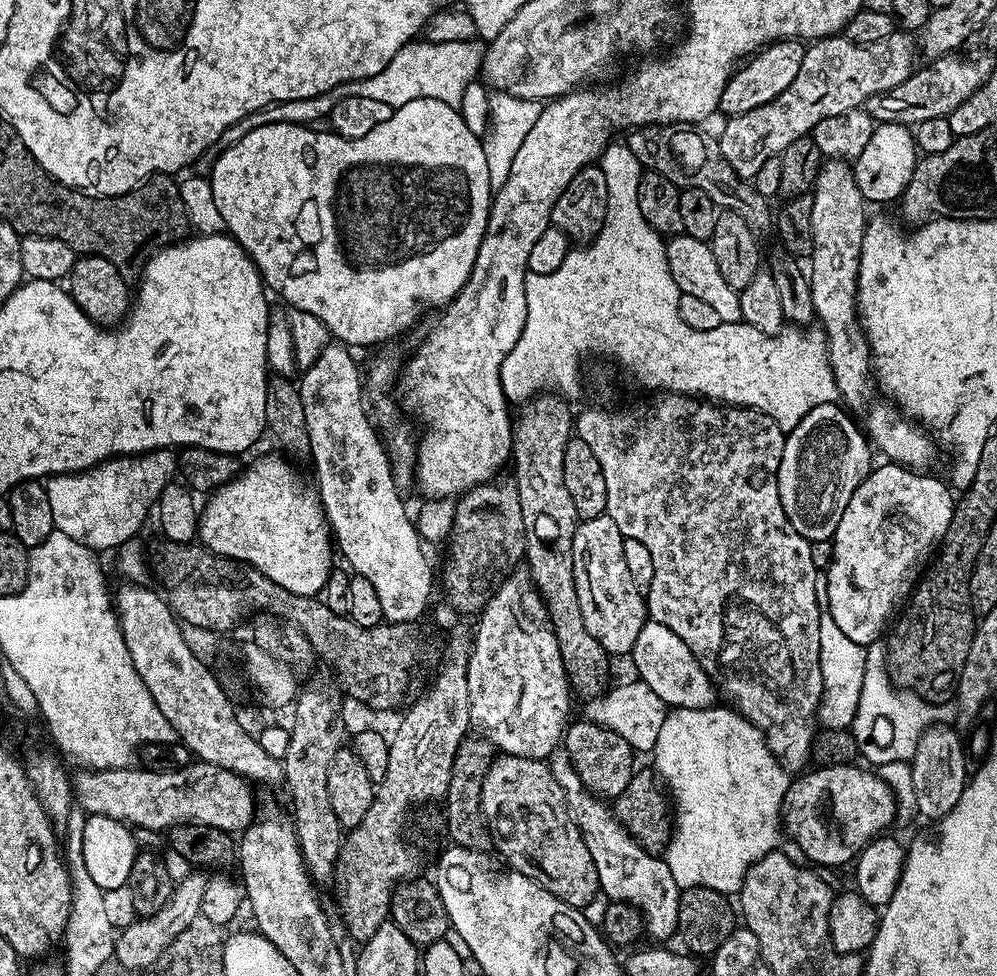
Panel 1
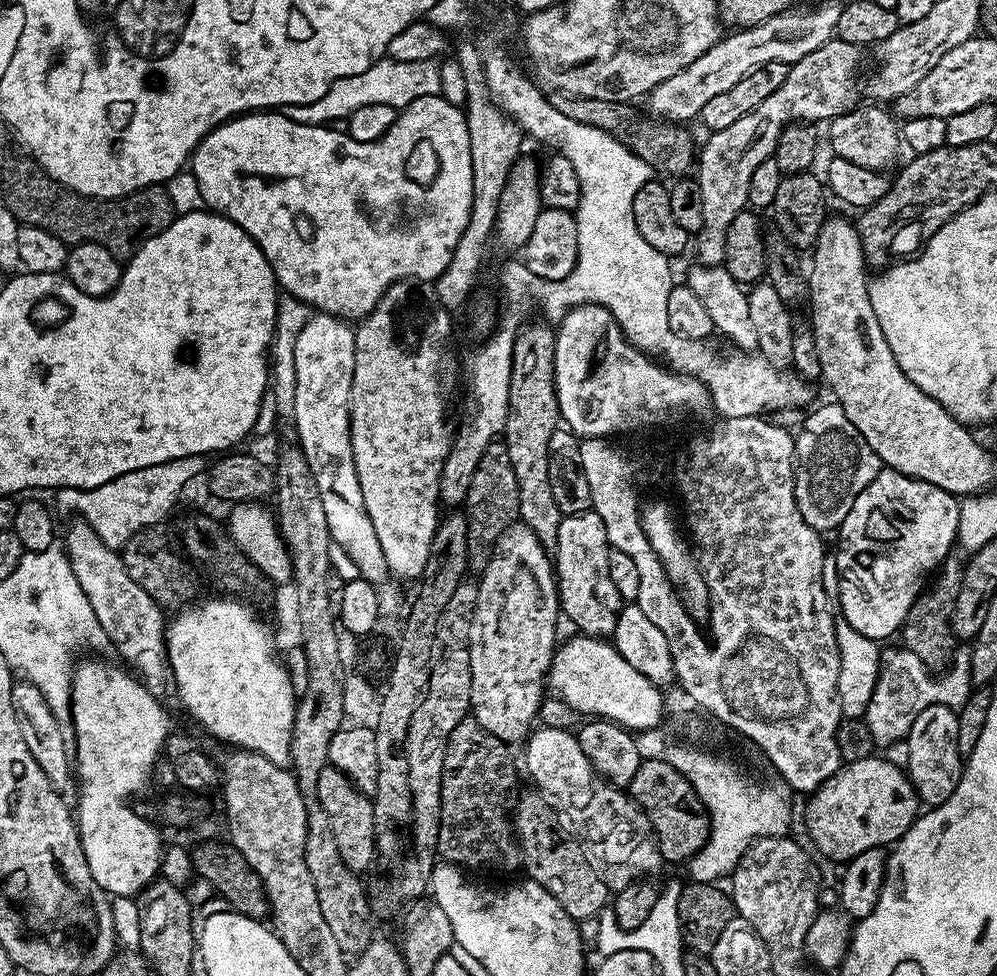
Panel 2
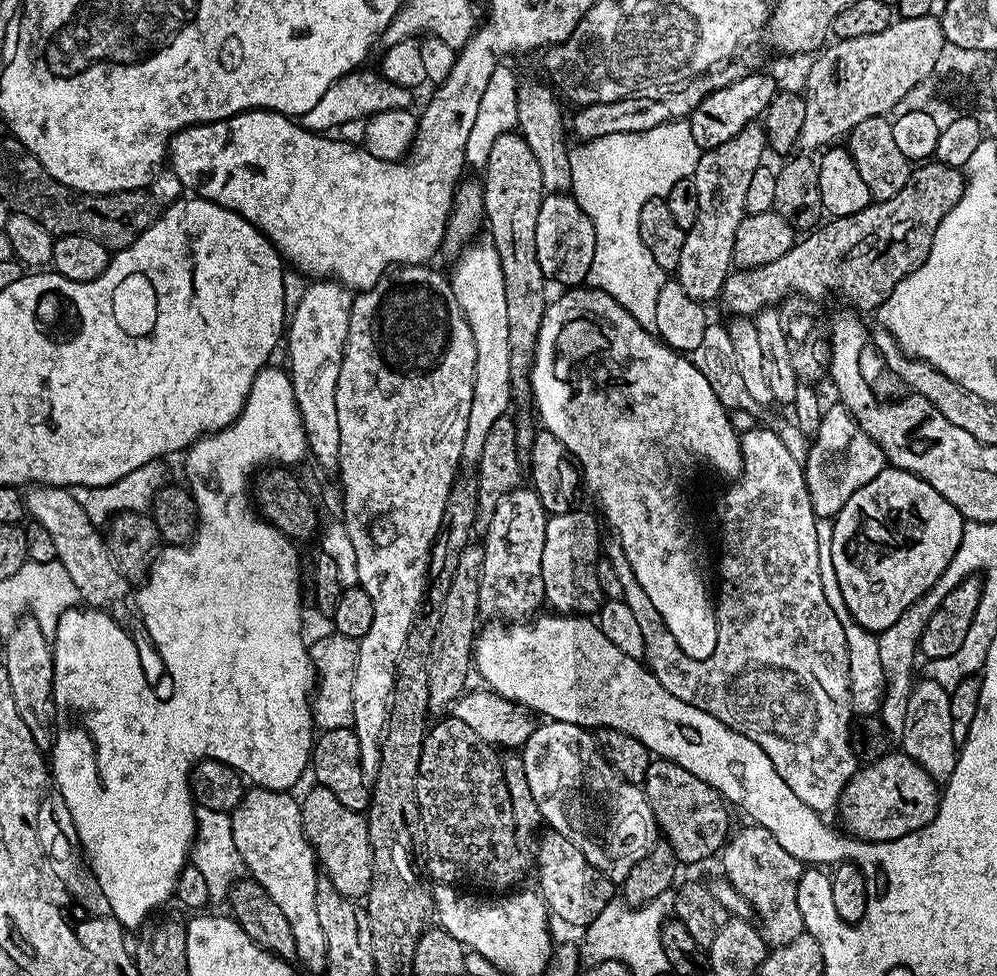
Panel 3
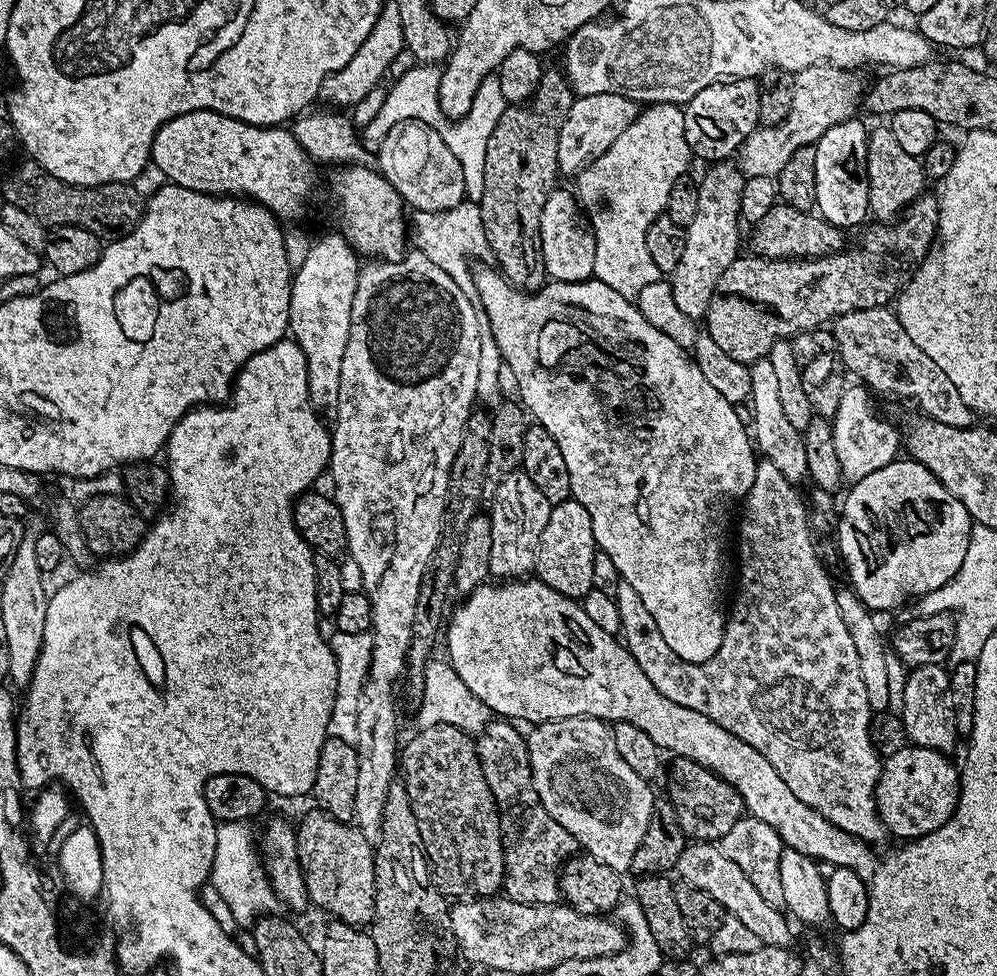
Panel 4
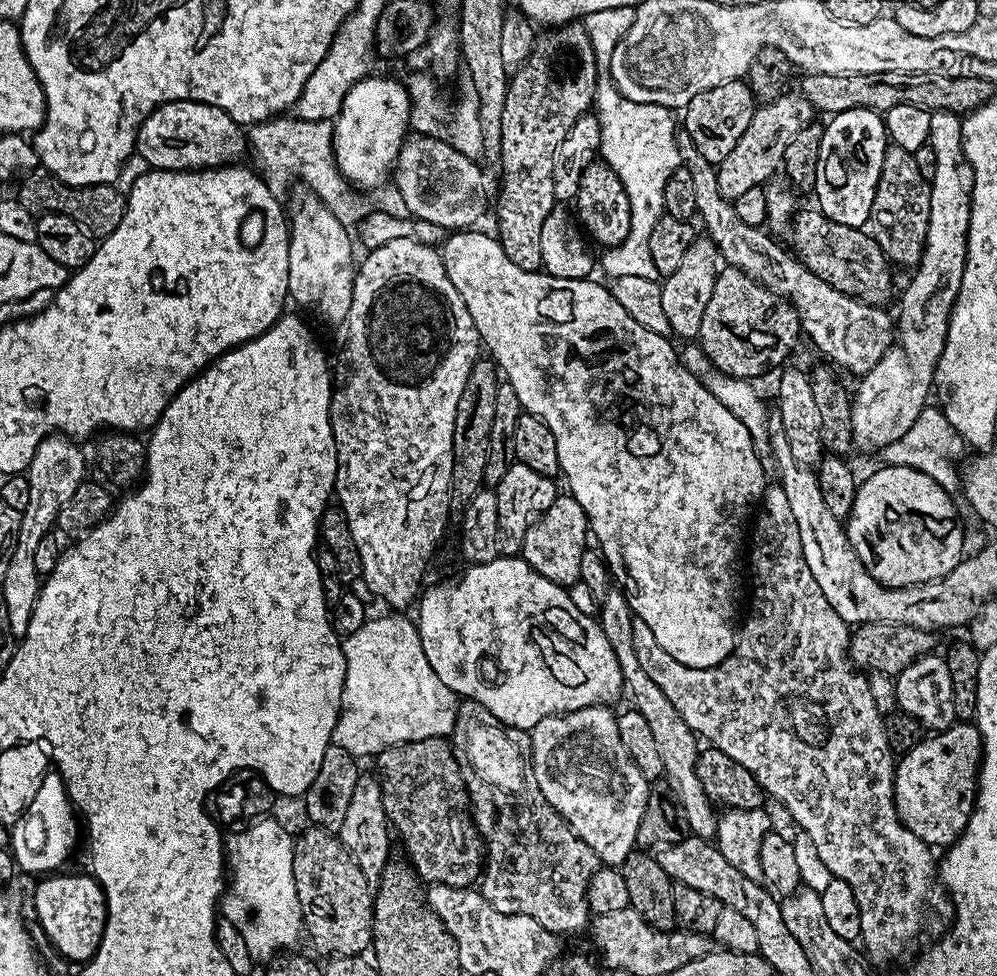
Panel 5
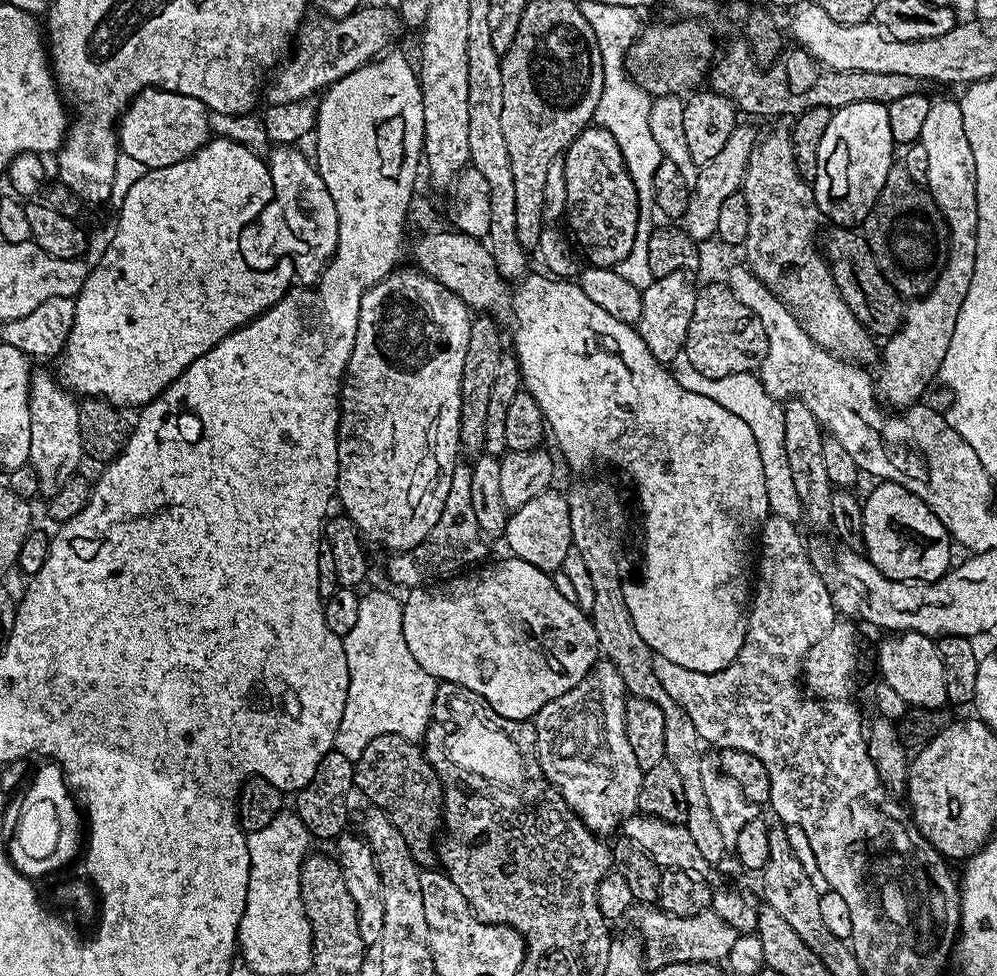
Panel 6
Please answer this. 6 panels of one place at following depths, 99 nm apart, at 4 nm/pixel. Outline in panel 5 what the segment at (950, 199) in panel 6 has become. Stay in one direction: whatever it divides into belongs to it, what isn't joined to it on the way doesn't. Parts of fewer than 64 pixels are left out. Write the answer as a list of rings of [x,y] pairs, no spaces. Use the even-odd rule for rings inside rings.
[[[935,112],[931,113],[930,118],[930,130],[929,130],[929,138],[928,138],[928,145],[934,150],[934,158],[936,159],[936,165],[934,166],[934,178],[930,181],[932,185],[932,189],[930,190],[930,222],[928,223],[928,229],[926,230],[926,242],[924,243],[924,252],[920,255],[920,263],[918,267],[915,269],[916,272],[912,276],[912,281],[909,282],[908,285],[904,288],[904,293],[900,296],[900,320],[899,316],[898,319],[895,321],[894,324],[894,343],[892,347],[888,348],[884,354],[882,354],[882,358],[877,364],[874,366],[869,373],[866,373],[864,376],[859,377],[858,383],[860,385],[857,386],[856,392],[855,390],[851,393],[851,407],[852,413],[850,414],[850,426],[852,427],[852,443],[855,445],[857,449],[861,448],[864,452],[872,452],[872,454],[879,453],[880,449],[885,448],[886,446],[890,446],[890,442],[898,442],[898,438],[902,438],[902,434],[906,434],[906,430],[910,430],[910,426],[914,426],[914,422],[918,422],[918,414],[922,414],[922,410],[924,407],[929,403],[928,395],[932,392],[932,384],[934,388],[934,381],[936,380],[936,367],[938,366],[938,358],[942,358],[942,350],[946,346],[946,334],[948,333],[948,318],[952,315],[952,307],[954,306],[954,302],[959,299],[958,290],[962,286],[962,274],[964,273],[965,268],[967,268],[966,264],[966,250],[968,249],[968,226],[970,224],[970,210],[972,209],[972,187],[974,186],[974,178],[972,177],[972,167],[968,165],[968,160],[964,156],[964,143],[962,142],[962,120],[959,115],[956,115],[952,112]]]

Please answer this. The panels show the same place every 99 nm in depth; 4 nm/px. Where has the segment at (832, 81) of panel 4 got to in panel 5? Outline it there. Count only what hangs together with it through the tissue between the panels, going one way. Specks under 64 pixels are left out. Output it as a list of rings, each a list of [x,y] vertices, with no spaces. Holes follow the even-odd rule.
[[[785,94],[768,104],[760,104],[754,118],[750,118],[750,126],[746,126],[746,134],[738,138],[734,150],[730,150],[730,154],[726,154],[724,161],[716,168],[720,193],[734,202],[738,194],[746,194],[746,190],[767,185],[781,167],[790,140],[807,124],[813,123],[813,120],[812,104],[800,94]]]

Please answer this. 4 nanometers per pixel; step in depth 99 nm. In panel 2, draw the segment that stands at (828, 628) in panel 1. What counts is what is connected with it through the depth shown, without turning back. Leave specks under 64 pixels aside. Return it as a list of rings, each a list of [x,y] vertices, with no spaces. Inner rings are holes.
[[[825,567],[822,574],[822,586],[826,590],[826,606],[830,606],[832,617],[836,623],[836,637],[838,638],[838,702],[841,717],[859,720],[865,715],[870,705],[871,695],[874,694],[875,683],[878,682],[880,670],[881,645],[875,640],[866,638],[866,634],[858,634],[850,622],[846,622],[840,601],[840,575],[835,567]]]

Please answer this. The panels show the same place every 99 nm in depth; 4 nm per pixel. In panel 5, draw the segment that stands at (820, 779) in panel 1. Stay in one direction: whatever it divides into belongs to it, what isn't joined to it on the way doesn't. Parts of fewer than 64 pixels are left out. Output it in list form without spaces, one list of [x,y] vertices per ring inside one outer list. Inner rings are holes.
[[[956,722],[944,732],[925,735],[918,746],[899,757],[894,781],[896,813],[922,842],[944,850],[964,833],[976,806],[981,755],[975,723]]]

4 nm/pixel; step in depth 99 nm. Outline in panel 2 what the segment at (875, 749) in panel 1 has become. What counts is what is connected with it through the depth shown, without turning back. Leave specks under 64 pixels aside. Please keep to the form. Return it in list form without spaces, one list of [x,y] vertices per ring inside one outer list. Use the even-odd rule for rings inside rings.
[[[887,645],[881,649],[880,670],[878,682],[875,683],[874,694],[871,695],[870,705],[864,715],[864,721],[871,732],[873,743],[877,746],[887,746],[884,757],[892,765],[905,769],[908,762],[908,746],[905,738],[911,730],[916,717],[930,707],[941,704],[955,710],[963,708],[968,700],[970,685],[972,684],[972,671],[970,670],[971,651],[967,647],[960,646],[953,651],[950,663],[943,673],[944,681],[934,677],[931,669],[908,648],[903,646]],[[888,647],[888,648],[887,648]],[[948,672],[948,673],[947,673]],[[940,684],[940,696],[936,693],[936,687]]]

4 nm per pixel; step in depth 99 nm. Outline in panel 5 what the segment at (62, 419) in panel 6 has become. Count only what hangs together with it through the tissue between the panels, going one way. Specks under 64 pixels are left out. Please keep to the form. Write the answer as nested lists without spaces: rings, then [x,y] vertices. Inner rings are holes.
[[[53,434],[44,439],[38,446],[34,458],[29,462],[26,475],[30,482],[30,502],[26,510],[20,514],[18,538],[10,554],[10,566],[6,566],[6,578],[2,582],[4,596],[2,602],[6,606],[6,627],[13,637],[23,638],[26,626],[30,626],[30,618],[34,614],[36,599],[40,593],[42,578],[38,570],[34,570],[34,550],[38,550],[38,542],[46,538],[56,528],[58,510],[70,502],[74,490],[85,483],[84,456],[80,453],[81,445],[77,441]]]

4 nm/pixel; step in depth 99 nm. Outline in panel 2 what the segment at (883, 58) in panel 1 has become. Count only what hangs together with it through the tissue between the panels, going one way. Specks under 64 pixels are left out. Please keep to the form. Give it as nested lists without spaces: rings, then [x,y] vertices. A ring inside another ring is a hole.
[[[833,38],[812,54],[789,67],[786,82],[746,118],[711,133],[698,152],[698,179],[702,186],[702,230],[694,234],[695,259],[702,264],[723,265],[726,254],[726,230],[738,214],[748,208],[750,178],[762,162],[773,159],[782,130],[797,122],[827,122],[857,107],[856,75],[860,72],[861,49],[850,42]]]

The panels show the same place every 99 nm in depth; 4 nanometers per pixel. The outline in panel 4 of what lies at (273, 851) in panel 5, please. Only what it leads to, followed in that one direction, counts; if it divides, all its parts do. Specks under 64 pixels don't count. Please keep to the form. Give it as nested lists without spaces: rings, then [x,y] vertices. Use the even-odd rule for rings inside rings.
[[[225,820],[223,822],[217,823],[216,826],[216,841],[214,842],[214,860],[212,862],[212,870],[210,873],[210,883],[214,886],[220,894],[222,894],[222,899],[230,906],[230,911],[234,914],[234,918],[237,920],[240,926],[251,926],[256,923],[257,920],[262,916],[267,916],[269,914],[275,913],[278,908],[278,901],[276,899],[276,892],[272,889],[272,884],[268,881],[268,873],[265,872],[264,866],[262,863],[262,857],[258,851],[257,841],[254,839],[254,832],[252,836],[252,827],[251,823],[242,821],[242,820]]]

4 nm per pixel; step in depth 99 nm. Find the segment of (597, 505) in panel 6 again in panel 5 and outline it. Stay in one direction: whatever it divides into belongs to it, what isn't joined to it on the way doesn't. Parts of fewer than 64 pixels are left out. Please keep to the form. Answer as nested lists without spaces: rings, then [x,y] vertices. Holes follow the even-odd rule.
[[[608,591],[605,600],[598,604],[598,623],[602,634],[606,634],[606,642],[610,642],[610,650],[614,650],[614,658],[622,674],[623,691],[632,699],[631,707],[638,714],[642,714],[642,718],[646,718],[646,723],[650,725],[654,743],[658,746],[658,755],[662,758],[663,779],[667,780],[668,785],[676,791],[678,802],[686,814],[688,831],[699,840],[715,841],[718,816],[706,790],[702,790],[702,782],[698,782],[696,770],[698,737],[690,726],[686,726],[682,714],[674,710],[666,694],[658,690],[658,686],[647,676],[646,670],[642,670],[642,666],[639,665],[638,656],[634,654],[633,619],[632,608],[628,605],[627,595],[623,591]]]

